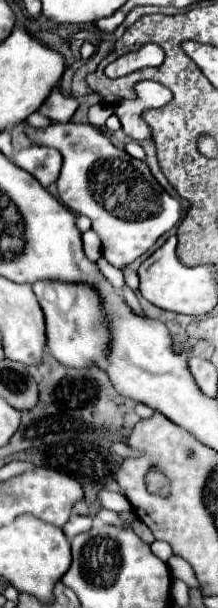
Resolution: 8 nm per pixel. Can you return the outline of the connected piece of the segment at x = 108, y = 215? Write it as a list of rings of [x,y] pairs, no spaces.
[[[83,122],[51,124],[49,128],[27,126],[27,136],[61,152],[63,165],[57,180],[61,202],[77,214],[91,218],[93,230],[101,238],[103,256],[117,268],[129,266],[145,254],[161,234],[175,228],[185,212],[183,204],[171,198],[153,178],[143,160],[131,158],[115,148],[107,136]]]

